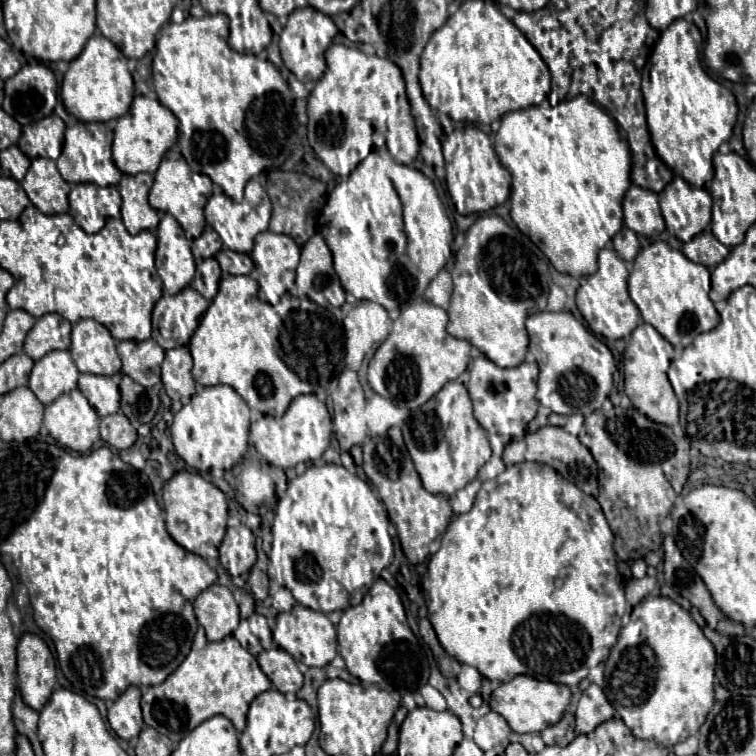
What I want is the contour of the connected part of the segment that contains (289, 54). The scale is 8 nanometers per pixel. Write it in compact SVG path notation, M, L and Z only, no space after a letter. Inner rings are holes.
M311 6L293 10L279 35L279 50L285 66L301 82L309 82L309 80L317 82L323 76L323 72L325 72L325 58L323 58L323 54L325 54L327 46L333 42L337 32L339 30L337 30L337 26L335 26L331 16L321 14L319 10L313 10Z

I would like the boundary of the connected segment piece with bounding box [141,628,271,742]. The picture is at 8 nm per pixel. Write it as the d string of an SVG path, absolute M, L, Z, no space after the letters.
M199 628L193 638L191 652L177 666L177 670L169 674L165 682L149 686L143 692L143 720L147 726L165 734L171 742L179 742L203 720L217 714L229 718L241 732L245 728L245 716L251 700L269 688L271 682L261 672L255 656L249 654L233 636L227 636L219 642L209 642L205 638L205 630Z

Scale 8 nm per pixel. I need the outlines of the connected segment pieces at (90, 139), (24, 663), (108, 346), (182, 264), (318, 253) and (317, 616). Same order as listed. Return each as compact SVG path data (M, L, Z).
M79 122L77 126L71 126L65 130L65 146L63 146L63 156L69 162L69 170L59 168L61 176L67 182L79 184L79 182L93 182L99 186L115 186L121 180L121 172L115 166L113 158L111 158L111 142L113 142L113 132L107 124L103 122Z
M23 634L17 646L17 676L23 702L41 710L55 690L55 660L47 644L35 634Z
M79 320L71 330L71 346L79 372L113 376L121 370L115 338L99 322Z
M165 214L157 226L155 266L162 280L163 294L177 294L195 276L196 263L190 242L171 214Z
M315 234L305 242L295 282L297 288L313 302L325 302L335 308L345 304L345 292L333 270L331 250L327 248L321 234Z
M295 606L291 612L277 614L277 626L273 630L273 640L279 648L289 652L297 662L303 662L307 666L325 666L329 664L337 654L337 634L335 626L323 612L309 610L305 606Z

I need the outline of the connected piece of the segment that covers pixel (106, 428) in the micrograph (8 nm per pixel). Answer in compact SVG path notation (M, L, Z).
M121 412L103 416L99 424L99 432L101 432L101 438L117 450L129 448L137 438L137 430L131 426L131 422Z

